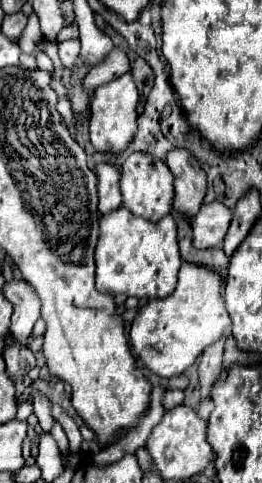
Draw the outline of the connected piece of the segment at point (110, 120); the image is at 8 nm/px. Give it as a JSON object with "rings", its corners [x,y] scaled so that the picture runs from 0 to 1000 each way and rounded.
{"rings":[[[477,151],[447,164],[431,164],[424,172],[408,172],[401,180],[378,180],[355,188],[347,197],[347,234],[340,234],[340,284],[355,304],[378,317],[462,317],[508,288],[515,271],[523,271],[523,184],[508,172],[500,151]]]}

